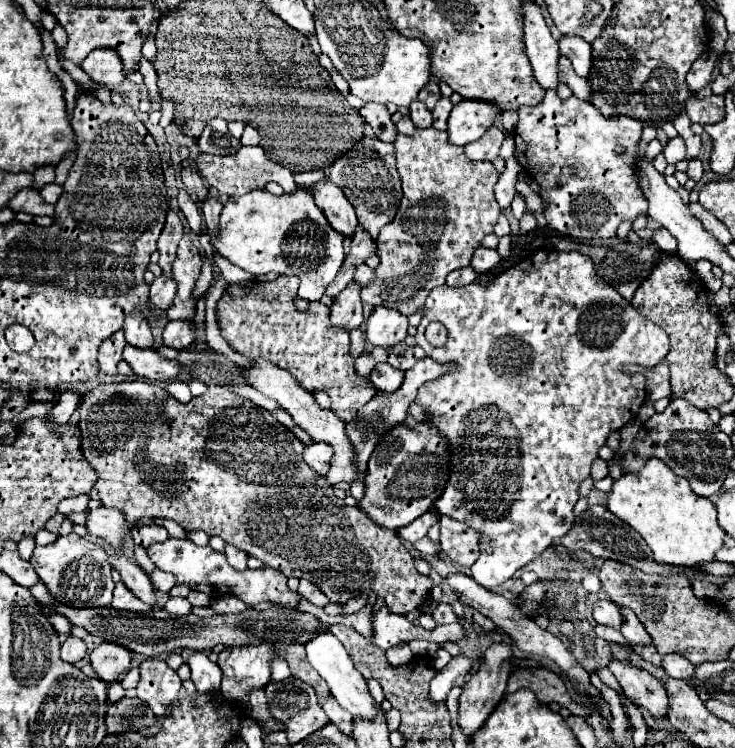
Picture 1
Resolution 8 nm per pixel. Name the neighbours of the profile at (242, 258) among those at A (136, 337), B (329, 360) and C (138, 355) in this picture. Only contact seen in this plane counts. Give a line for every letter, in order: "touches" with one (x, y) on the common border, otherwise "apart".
A: apart
B: touches (296, 277)
C: apart

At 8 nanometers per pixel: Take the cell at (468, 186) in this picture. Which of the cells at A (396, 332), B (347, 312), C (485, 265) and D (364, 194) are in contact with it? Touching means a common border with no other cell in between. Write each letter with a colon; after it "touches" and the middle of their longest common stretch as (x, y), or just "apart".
A: touches (393, 308)
B: touches (360, 296)
C: touches (473, 253)
D: touches (401, 190)

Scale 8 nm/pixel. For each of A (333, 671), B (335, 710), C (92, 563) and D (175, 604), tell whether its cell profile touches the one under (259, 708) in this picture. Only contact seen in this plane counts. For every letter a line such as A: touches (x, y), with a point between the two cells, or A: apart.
A: apart
B: apart
C: apart
D: apart

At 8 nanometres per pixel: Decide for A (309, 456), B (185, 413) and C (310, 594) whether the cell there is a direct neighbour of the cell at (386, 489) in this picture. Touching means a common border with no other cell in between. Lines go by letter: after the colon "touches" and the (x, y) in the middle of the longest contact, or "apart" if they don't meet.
A: apart
B: touches (373, 521)
C: apart

